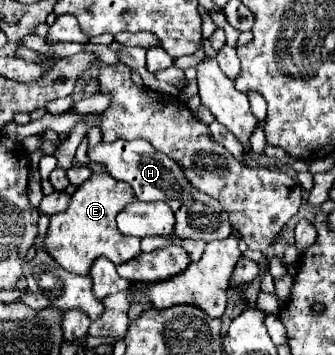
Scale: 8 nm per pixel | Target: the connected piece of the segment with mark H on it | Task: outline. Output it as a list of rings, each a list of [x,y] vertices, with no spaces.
[[[114,140],[114,142],[100,142],[88,150],[88,160],[100,164],[106,168],[108,174],[112,174],[116,180],[128,182],[136,194],[138,200],[154,202],[164,200],[168,204],[180,202],[180,210],[176,212],[176,228],[174,234],[180,238],[192,238],[192,240],[224,240],[230,236],[230,222],[224,208],[220,208],[220,202],[212,196],[196,190],[184,172],[178,168],[174,160],[152,148],[146,140]]]

